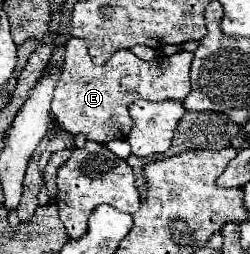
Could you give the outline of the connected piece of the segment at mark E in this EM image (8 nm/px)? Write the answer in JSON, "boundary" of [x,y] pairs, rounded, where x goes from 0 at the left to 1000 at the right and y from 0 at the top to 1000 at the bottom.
{"boundary":[[[284,150],[268,165],[260,197],[260,244],[252,244],[252,291],[228,323],[220,386],[204,409],[204,441],[228,465],[228,480],[284,528],[332,528],[348,551],[420,567],[436,551],[492,551],[500,528],[516,528],[532,480],[516,465],[516,417],[532,394],[732,394],[756,370],[756,260],[772,236],[764,205],[708,205],[692,220],[636,220],[604,244],[580,244],[548,228],[524,197],[476,197],[460,205],[412,260],[372,252],[372,236],[348,213],[348,181],[324,150]]]}

